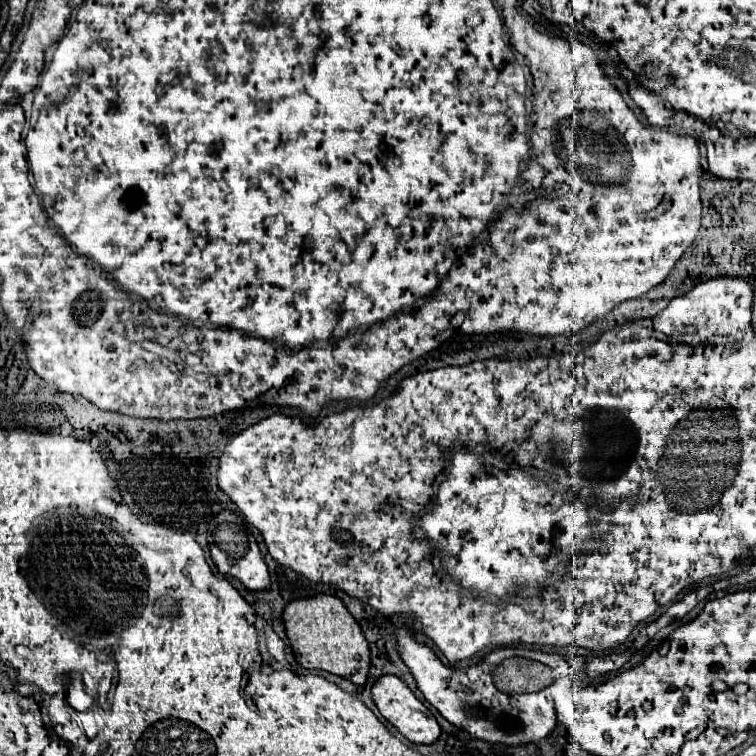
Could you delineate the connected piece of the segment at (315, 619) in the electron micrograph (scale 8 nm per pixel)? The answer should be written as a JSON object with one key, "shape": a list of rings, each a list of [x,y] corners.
{"shape":[[[320,593],[314,597],[294,599],[284,607],[282,617],[290,647],[302,667],[340,675],[354,685],[362,685],[366,681],[370,667],[370,649],[360,631],[360,625],[338,597]]]}

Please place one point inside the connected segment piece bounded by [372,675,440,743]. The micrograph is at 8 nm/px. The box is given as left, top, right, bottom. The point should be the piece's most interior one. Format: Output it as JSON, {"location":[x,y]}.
{"location":[400,708]}

